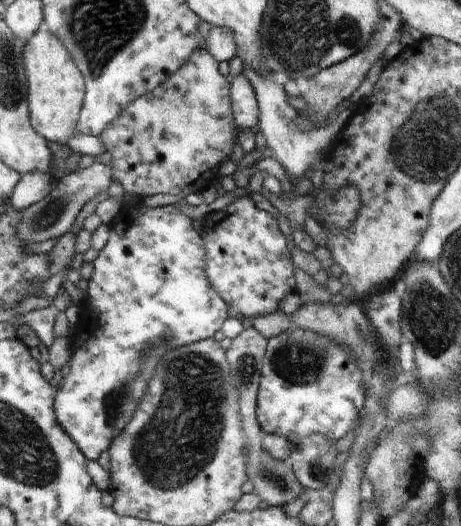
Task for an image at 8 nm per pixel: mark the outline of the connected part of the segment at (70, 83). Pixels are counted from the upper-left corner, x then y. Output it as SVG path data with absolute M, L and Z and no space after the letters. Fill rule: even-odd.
M46 29L37 31L26 42L22 50L22 58L24 58L24 72L27 73L28 80L30 126L46 142L64 145L68 139L77 135L76 128L78 128L85 92L82 74L72 62L62 42Z

